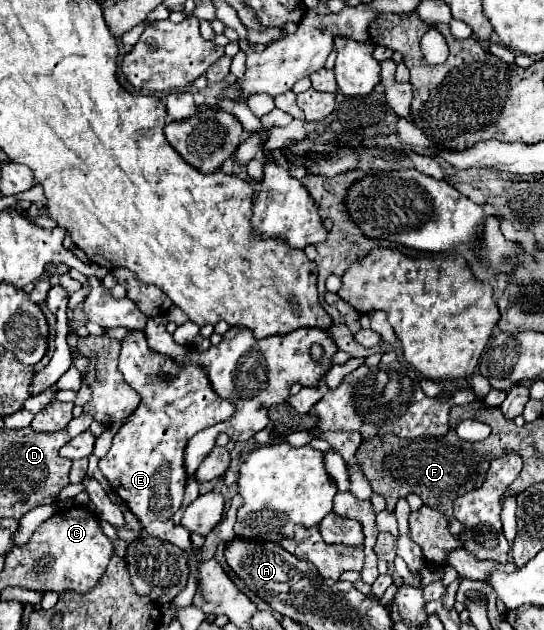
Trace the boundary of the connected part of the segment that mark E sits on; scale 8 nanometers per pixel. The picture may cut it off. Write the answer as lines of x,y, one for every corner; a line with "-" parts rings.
130,330
120,344
118,370
140,394
142,402
130,414
128,422
120,426
108,454
100,458
100,470
108,478
112,490
138,516
148,534
172,542
180,550
202,546
202,536
190,534
188,530
174,530
172,524
172,516
184,500
184,448
196,432
228,420
236,412
236,406
214,392
200,364
178,364
166,354
150,350
142,330

